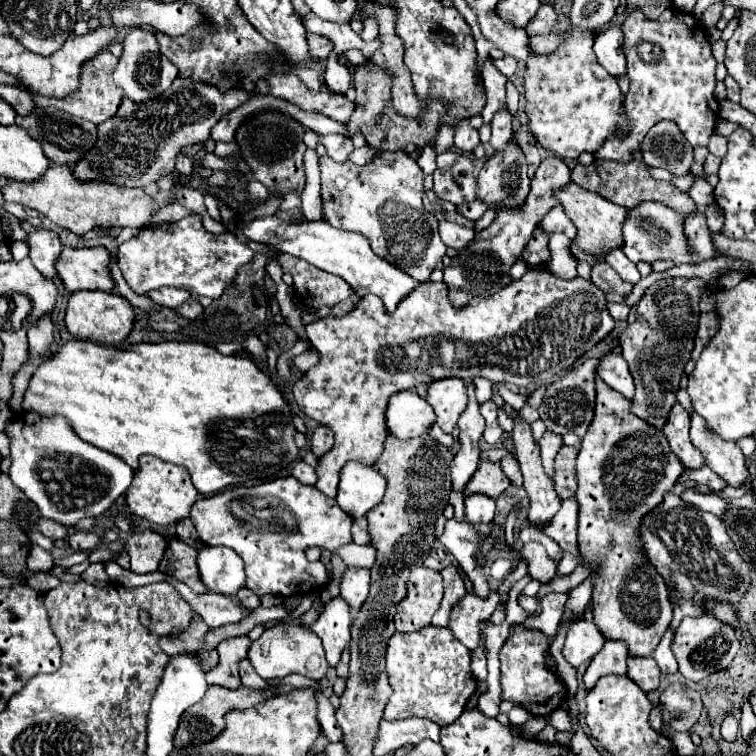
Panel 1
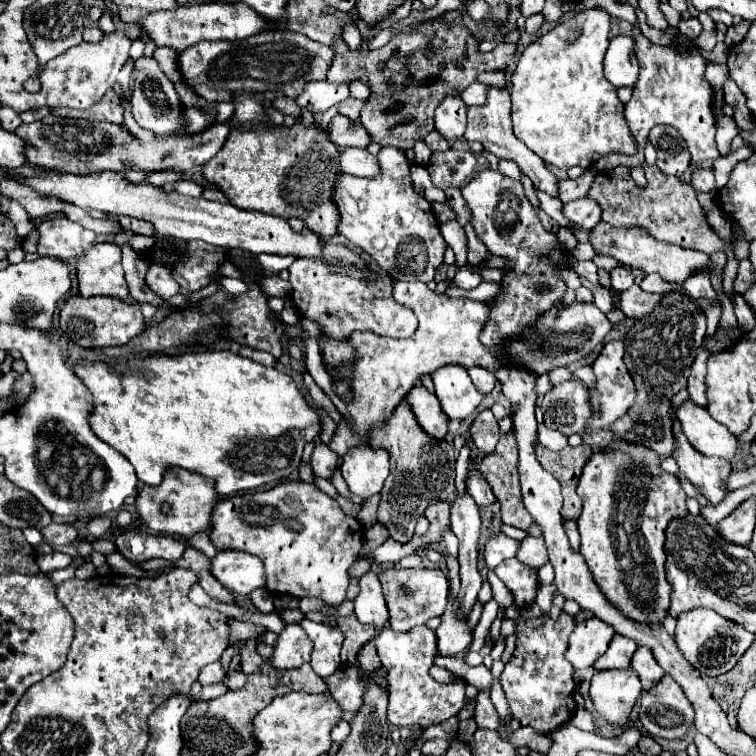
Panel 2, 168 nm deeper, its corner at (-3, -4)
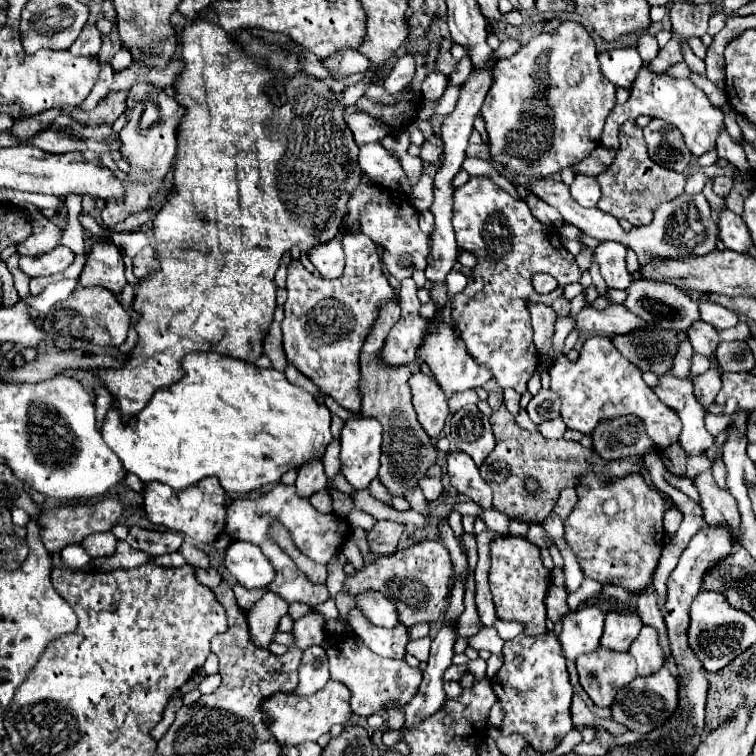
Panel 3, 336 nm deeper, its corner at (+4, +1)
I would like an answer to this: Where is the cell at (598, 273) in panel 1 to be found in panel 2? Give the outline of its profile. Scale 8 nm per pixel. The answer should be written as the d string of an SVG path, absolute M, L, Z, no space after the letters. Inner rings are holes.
M633 286L625 292L621 292L621 304L619 310L625 312L625 316L633 318L633 320L645 320L655 306L661 302L661 294L651 294L641 290L639 286Z

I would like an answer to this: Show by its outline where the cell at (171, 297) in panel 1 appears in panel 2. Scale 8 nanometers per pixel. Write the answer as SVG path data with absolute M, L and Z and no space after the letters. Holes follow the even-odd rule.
M153 262L149 264L145 284L161 298L171 298L179 292L179 284L173 280L171 268L167 268L163 264L153 264Z

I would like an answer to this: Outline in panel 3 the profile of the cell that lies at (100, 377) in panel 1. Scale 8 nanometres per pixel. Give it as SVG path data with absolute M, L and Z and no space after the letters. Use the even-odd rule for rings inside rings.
M194 351L194 353L188 353L180 361L180 365L184 369L184 377L180 381L176 381L174 385L156 391L154 397L150 399L150 403L140 413L132 415L128 421L124 421L124 415L120 413L120 407L116 405L116 401L112 401L112 405L110 405L110 409L108 409L108 413L104 417L104 423L102 423L102 437L108 443L108 447L112 451L116 451L116 455L122 459L126 471L138 475L144 483L146 481L162 481L162 483L166 483L166 485L170 485L174 489L184 489L184 487L194 485L200 479L204 479L204 477L210 475L210 477L218 477L220 485L228 493L248 493L248 491L260 489L264 485L276 483L292 467L300 467L300 465L304 465L306 461L310 461L314 457L322 457L324 451L326 451L326 445L332 441L332 433L330 433L330 417L332 415L330 415L328 407L322 405L322 403L318 403L308 391L304 391L304 389L288 383L288 379L284 377L284 373L280 373L276 369L260 369L260 367L256 367L252 363L246 363L242 359L234 359L234 357L216 353L216 351L206 351L206 353Z

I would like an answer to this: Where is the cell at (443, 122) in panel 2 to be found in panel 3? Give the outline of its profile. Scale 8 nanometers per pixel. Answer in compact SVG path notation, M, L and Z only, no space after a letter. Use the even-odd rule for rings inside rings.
M438 71L428 75L428 79L424 79L424 83L422 83L424 99L426 101L438 101L444 95L446 85L448 85L448 77L446 75L440 75Z

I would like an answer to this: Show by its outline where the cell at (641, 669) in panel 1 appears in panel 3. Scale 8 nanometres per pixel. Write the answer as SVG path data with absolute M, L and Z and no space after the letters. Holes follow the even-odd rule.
M644 625L640 635L632 641L632 647L628 653L636 659L638 663L638 675L652 675L664 665L664 653L658 645L658 635L656 629Z

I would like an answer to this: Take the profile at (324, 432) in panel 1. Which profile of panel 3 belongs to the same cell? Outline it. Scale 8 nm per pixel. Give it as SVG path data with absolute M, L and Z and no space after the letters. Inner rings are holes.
M312 459L312 461L304 463L298 469L298 479L294 485L300 491L300 495L304 495L304 497L310 497L318 489L326 489L328 477L324 473L324 463L320 459Z

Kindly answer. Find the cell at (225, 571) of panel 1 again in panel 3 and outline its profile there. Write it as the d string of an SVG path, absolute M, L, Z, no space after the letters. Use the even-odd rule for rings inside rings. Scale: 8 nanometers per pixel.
M232 541L224 553L224 567L246 589L266 589L274 579L270 561L262 555L260 547L248 541Z

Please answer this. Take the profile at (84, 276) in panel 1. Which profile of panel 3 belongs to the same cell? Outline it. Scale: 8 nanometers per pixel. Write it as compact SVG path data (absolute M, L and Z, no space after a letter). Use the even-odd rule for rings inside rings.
M94 241L78 281L82 287L104 287L112 293L120 293L126 285L126 277L122 253L118 247L110 241Z

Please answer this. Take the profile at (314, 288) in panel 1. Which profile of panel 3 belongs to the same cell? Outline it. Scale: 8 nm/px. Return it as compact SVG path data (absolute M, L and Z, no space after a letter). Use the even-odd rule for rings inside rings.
M362 233L344 235L342 249L346 255L344 273L338 279L324 279L314 275L304 267L300 259L292 259L288 265L288 301L284 303L284 351L290 365L298 367L308 379L314 381L326 395L330 395L338 405L350 413L360 411L360 395L356 391L360 379L358 357L360 349L370 335L374 323L378 321L380 307L384 303L398 303L396 289L388 283L388 277L382 271L378 249ZM324 301L334 301L334 315L328 313L328 307L322 307ZM334 319L334 321L332 321ZM330 321L330 323L326 323ZM312 333L330 333L334 335L312 335Z

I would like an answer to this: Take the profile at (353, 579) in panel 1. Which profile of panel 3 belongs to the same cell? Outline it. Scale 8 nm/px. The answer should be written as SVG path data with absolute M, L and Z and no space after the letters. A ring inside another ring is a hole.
M366 589L356 595L356 609L360 609L362 615L378 627L396 627L400 623L396 619L396 607L392 607L392 601L384 599L384 595L374 589Z

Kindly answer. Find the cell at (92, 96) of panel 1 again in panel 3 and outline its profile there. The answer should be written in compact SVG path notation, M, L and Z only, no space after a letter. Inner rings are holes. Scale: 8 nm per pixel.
M112 91L92 111L66 106L62 108L62 112L74 117L83 125L89 125L86 124L86 121L92 121L90 125L96 125L96 123L102 125L102 123L114 123L122 115L124 107L126 107L126 93L124 91Z

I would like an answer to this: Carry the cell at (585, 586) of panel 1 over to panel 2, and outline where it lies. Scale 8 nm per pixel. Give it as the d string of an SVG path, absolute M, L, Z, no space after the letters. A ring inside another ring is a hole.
M561 614L559 620L515 618L515 652L505 664L501 684L511 706L511 716L517 718L521 726L531 726L541 734L551 734L553 730L567 724L575 714L573 668L565 660L567 640L575 624L575 618L569 614Z

